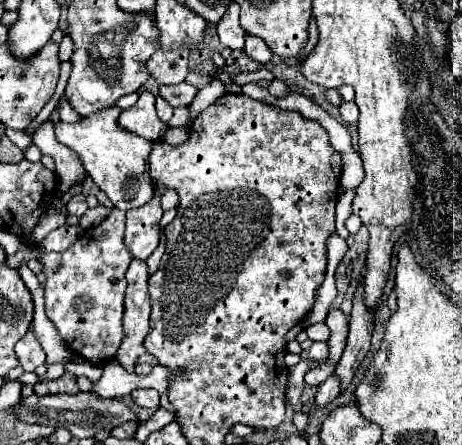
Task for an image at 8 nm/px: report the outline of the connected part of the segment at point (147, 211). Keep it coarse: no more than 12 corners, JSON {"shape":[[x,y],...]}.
{"shape":[[160,198],[126,212],[124,242],[146,260],[160,242]]}

